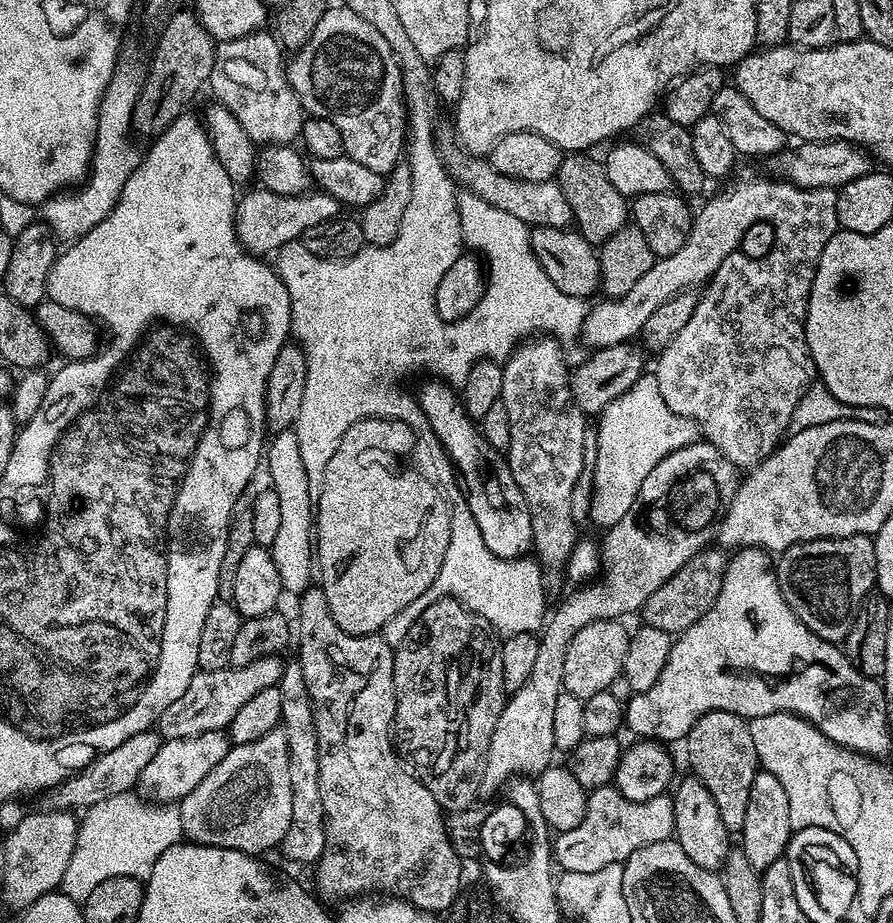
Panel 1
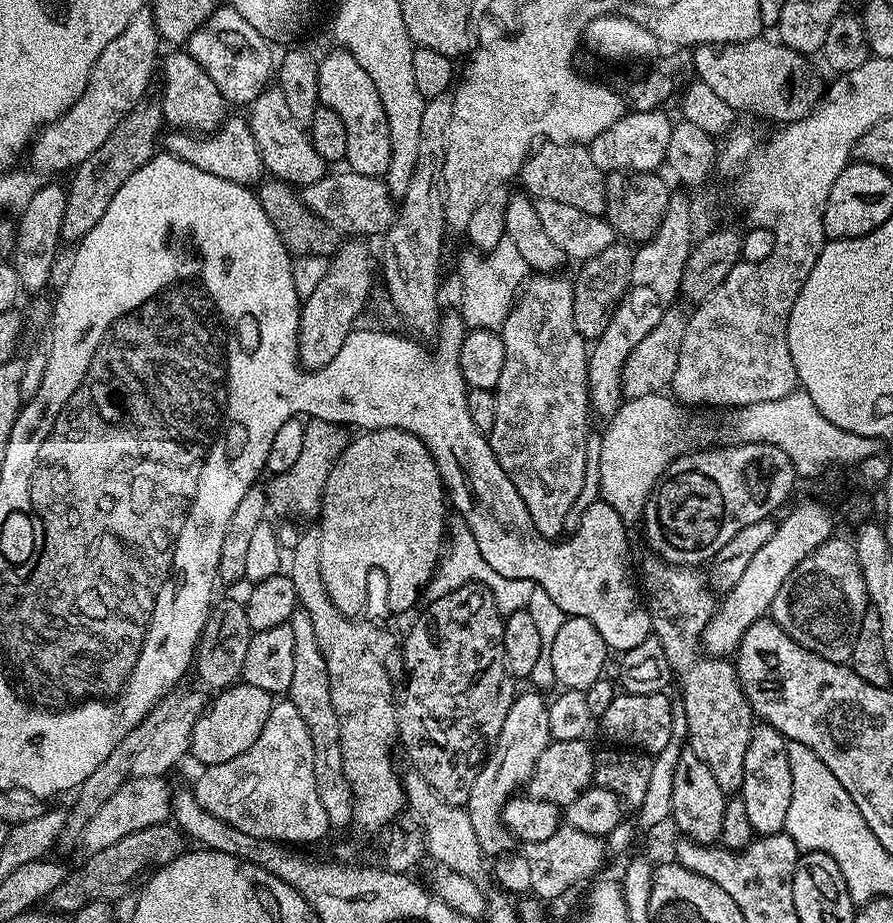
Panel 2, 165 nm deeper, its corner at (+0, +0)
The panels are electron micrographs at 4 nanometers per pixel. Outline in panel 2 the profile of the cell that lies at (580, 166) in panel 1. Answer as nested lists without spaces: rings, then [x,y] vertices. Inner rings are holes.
[[[551,142],[541,143],[529,155],[518,177],[519,183],[524,183],[523,191],[536,200],[563,202],[565,206],[586,210],[586,214],[595,216],[604,216],[608,211],[605,179],[606,174],[601,168],[594,166],[594,158],[590,158],[585,145]]]

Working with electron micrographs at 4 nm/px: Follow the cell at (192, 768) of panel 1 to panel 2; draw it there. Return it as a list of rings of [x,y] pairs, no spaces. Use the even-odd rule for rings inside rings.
[[[142,776],[129,777],[114,792],[113,797],[108,798],[102,804],[102,810],[86,822],[82,833],[82,841],[88,847],[89,853],[106,849],[124,838],[126,834],[136,833],[138,830],[146,829],[147,826],[165,823],[171,815],[171,793],[172,788],[168,786],[169,781],[165,777],[155,776],[144,778]]]

